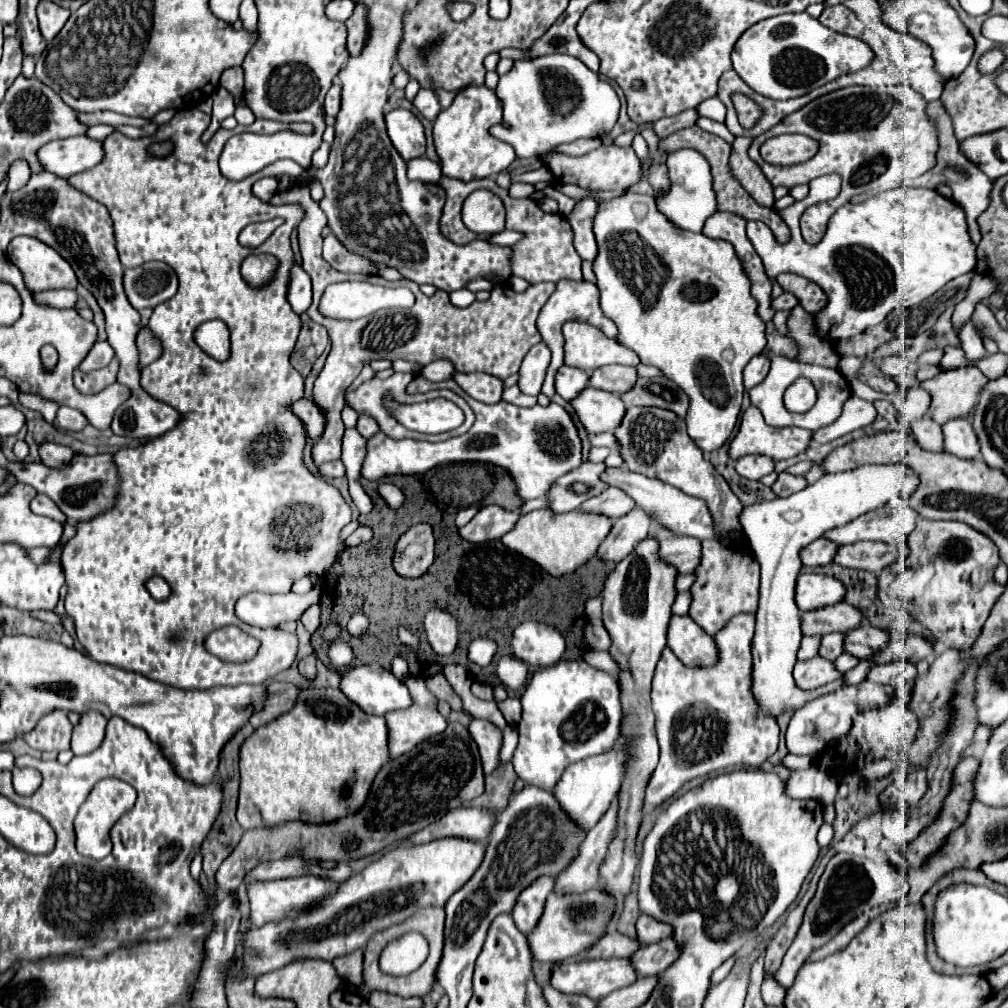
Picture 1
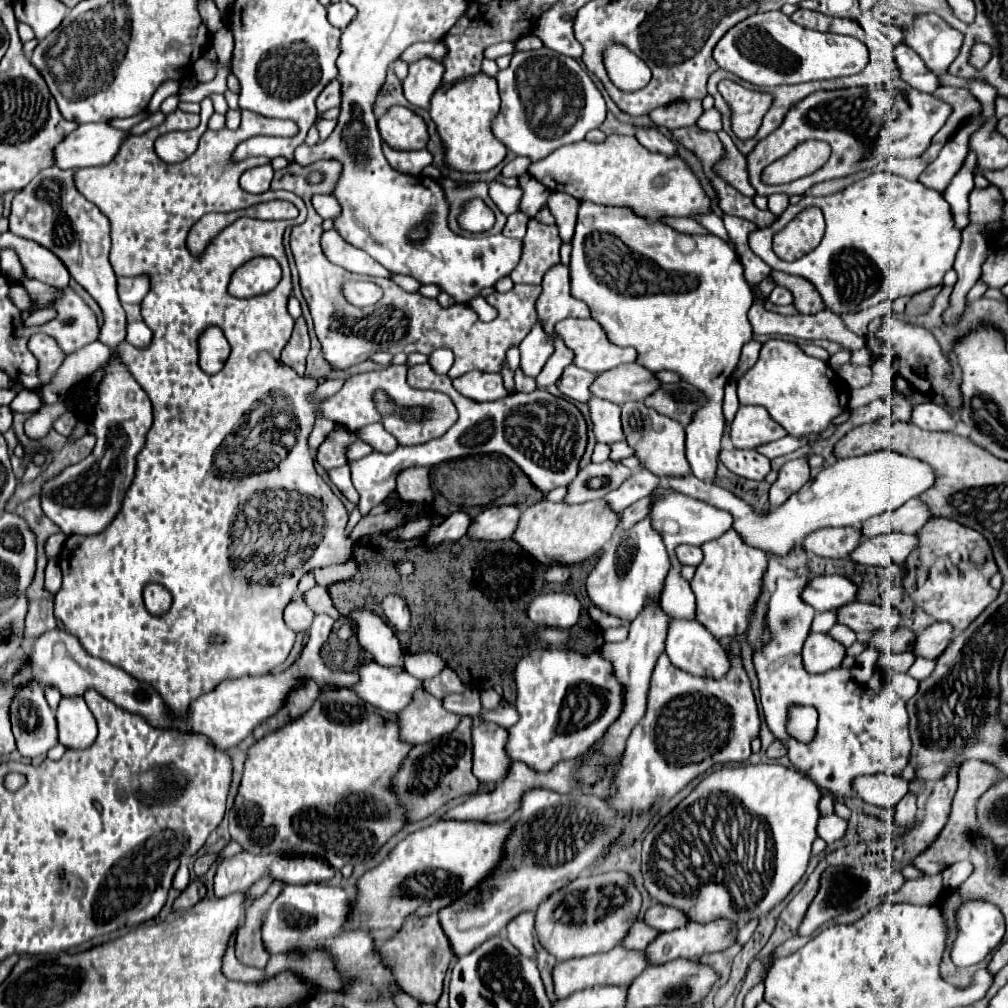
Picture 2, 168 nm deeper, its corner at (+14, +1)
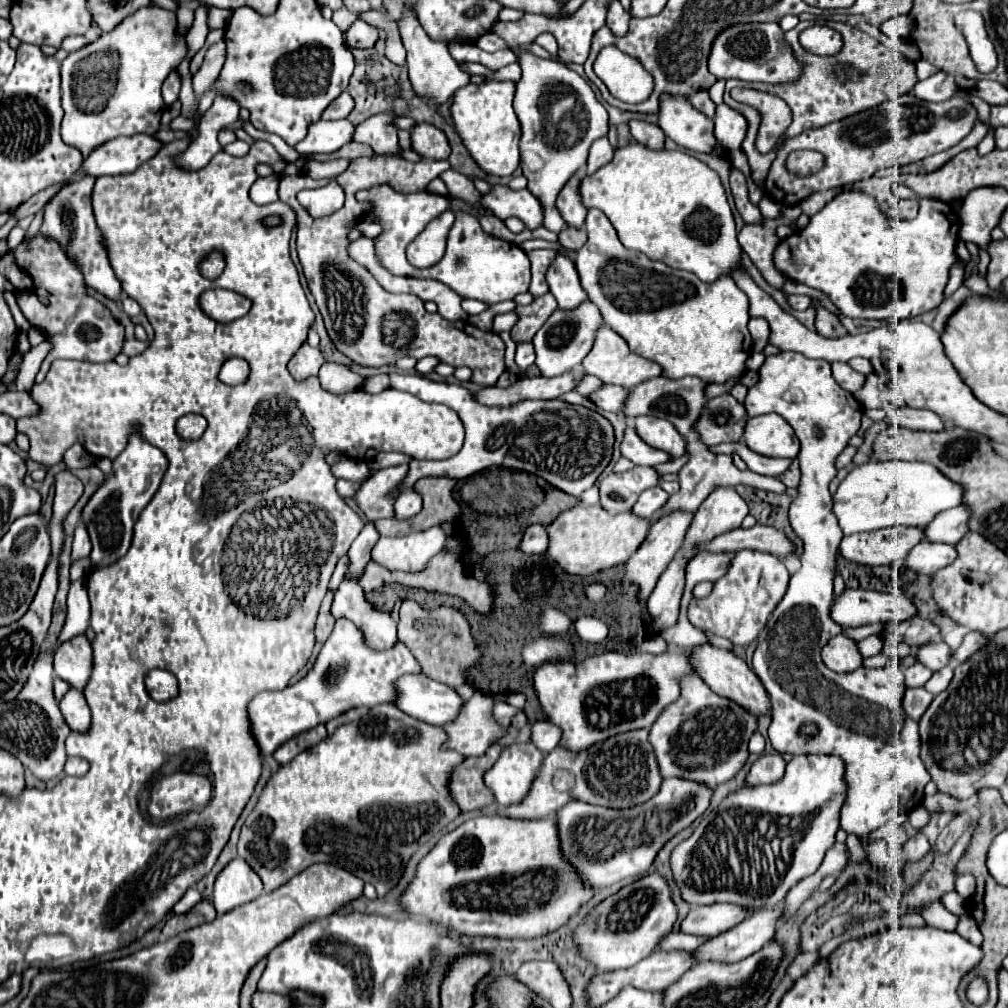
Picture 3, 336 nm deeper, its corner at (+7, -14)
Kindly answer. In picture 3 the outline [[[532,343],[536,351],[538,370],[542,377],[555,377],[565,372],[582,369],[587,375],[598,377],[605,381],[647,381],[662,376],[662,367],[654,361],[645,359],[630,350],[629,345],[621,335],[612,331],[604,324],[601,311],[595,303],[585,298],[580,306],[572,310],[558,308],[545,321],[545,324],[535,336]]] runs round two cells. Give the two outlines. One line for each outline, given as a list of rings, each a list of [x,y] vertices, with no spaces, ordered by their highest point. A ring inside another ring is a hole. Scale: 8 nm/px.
[[[585,298],[585,302],[581,302],[580,306],[572,310],[558,308],[554,311],[545,324],[537,330],[532,340],[536,351],[534,363],[537,364],[542,377],[555,377],[565,372],[581,369],[583,359],[593,348],[597,330],[603,324],[601,311],[589,298]]]
[[[606,324],[597,330],[594,345],[591,351],[582,361],[581,369],[587,375],[598,377],[603,383],[605,381],[647,381],[662,376],[662,367],[654,361],[645,359],[630,350],[629,345],[622,339],[621,335],[612,331]]]

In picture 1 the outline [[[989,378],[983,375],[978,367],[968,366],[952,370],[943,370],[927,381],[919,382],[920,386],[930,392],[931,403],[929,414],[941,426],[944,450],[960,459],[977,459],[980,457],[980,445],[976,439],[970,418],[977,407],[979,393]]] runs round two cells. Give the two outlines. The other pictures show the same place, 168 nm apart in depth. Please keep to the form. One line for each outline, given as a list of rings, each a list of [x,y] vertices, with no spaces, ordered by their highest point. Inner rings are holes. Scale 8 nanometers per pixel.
[[[978,367],[943,370],[920,386],[930,392],[929,414],[940,426],[949,418],[971,418],[979,393],[989,378]]]
[[[966,417],[949,418],[941,425],[944,450],[960,459],[980,457],[980,445],[971,420]]]

